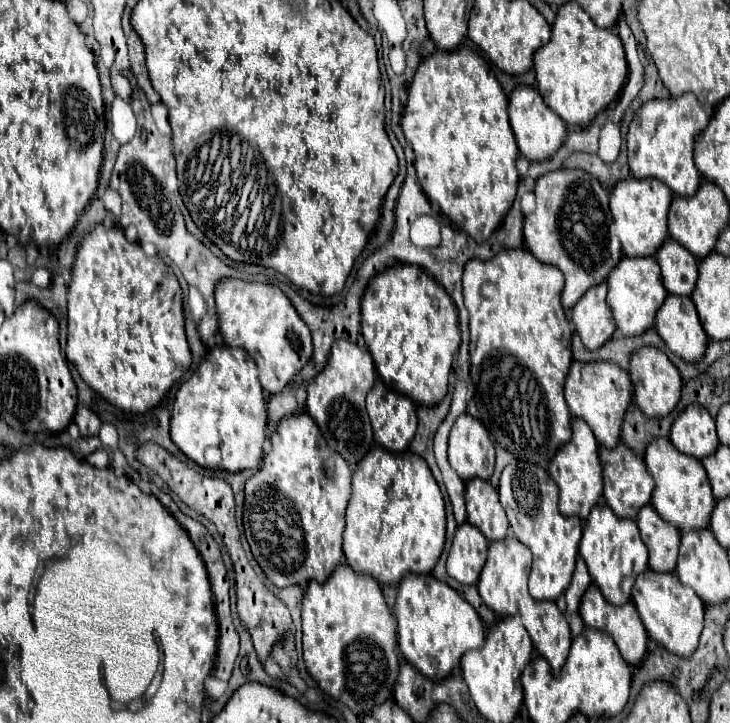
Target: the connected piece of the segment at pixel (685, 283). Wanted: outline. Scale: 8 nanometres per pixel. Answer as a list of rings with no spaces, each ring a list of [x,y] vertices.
[[[671,238],[663,242],[655,258],[661,266],[667,292],[675,296],[691,296],[691,290],[695,290],[695,282],[699,276],[697,258]]]

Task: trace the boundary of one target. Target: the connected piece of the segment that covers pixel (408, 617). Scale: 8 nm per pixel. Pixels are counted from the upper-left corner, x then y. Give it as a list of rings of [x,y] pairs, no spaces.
[[[407,574],[397,590],[397,644],[401,654],[425,678],[443,680],[461,662],[461,656],[485,642],[481,618],[453,588],[431,574]]]

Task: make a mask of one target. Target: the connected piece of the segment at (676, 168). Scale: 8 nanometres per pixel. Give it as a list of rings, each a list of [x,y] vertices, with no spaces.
[[[693,94],[667,100],[649,100],[639,108],[641,134],[633,134],[633,140],[627,140],[627,156],[631,174],[639,180],[659,178],[667,184],[673,194],[691,196],[701,186],[701,174],[693,162],[693,150],[699,134],[709,124],[709,114],[699,104]]]

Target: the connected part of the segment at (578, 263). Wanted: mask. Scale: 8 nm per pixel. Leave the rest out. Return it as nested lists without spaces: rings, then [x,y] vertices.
[[[555,170],[543,174],[535,184],[535,210],[525,216],[525,246],[545,264],[557,266],[565,276],[561,304],[565,312],[593,286],[605,282],[621,254],[621,242],[611,234],[611,210],[605,186],[583,170]]]

